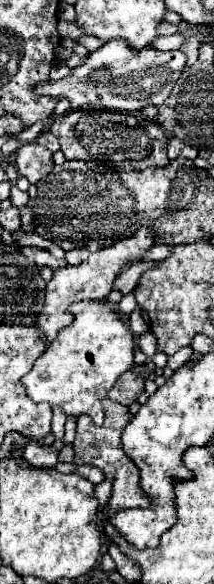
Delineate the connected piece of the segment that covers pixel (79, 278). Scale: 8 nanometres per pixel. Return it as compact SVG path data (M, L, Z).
M140 228L136 234L132 234L130 238L118 240L114 246L102 248L96 254L90 256L88 262L82 262L80 266L64 266L54 270L52 280L46 284L46 298L44 298L44 306L42 312L36 314L34 320L34 328L38 332L42 332L42 342L46 346L50 346L54 342L54 338L58 336L58 330L64 330L70 322L72 322L72 314L68 312L68 306L80 300L104 300L108 296L108 292L112 290L112 282L118 276L118 270L132 258L140 256L144 250L148 250L152 246L152 230Z

